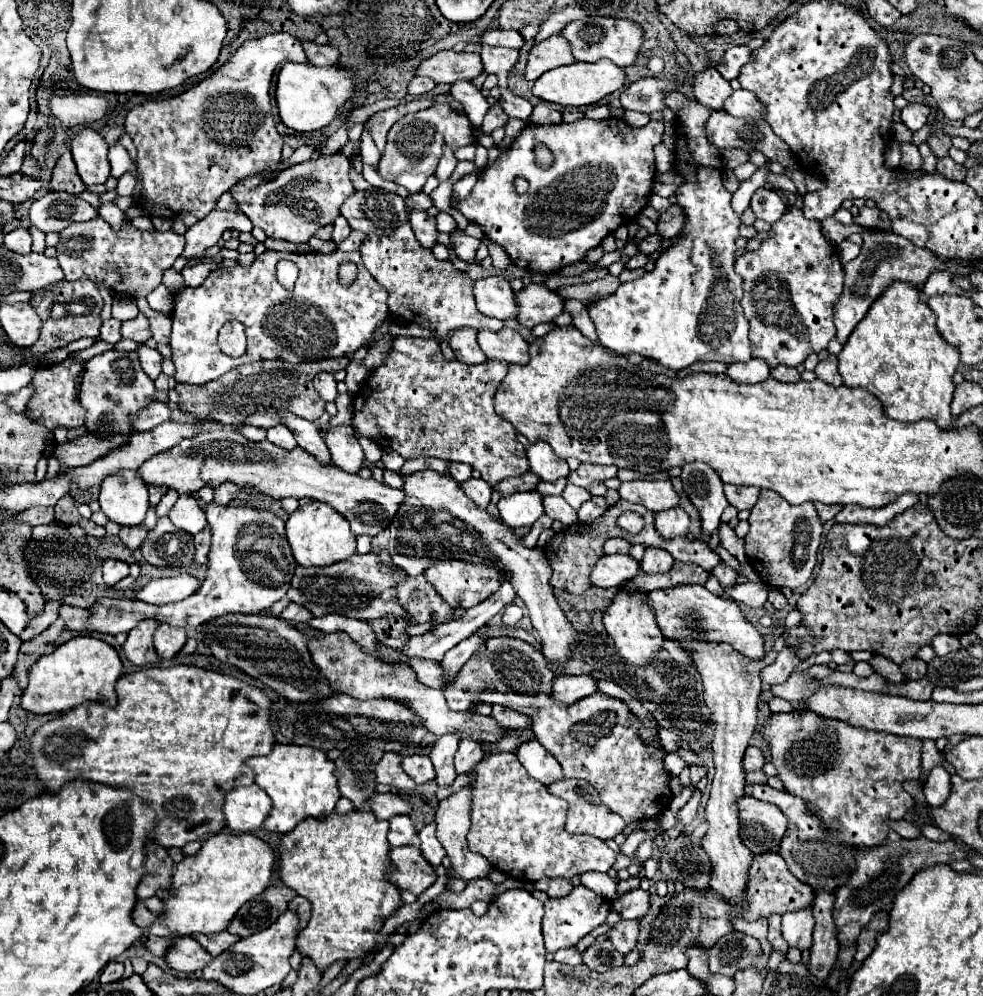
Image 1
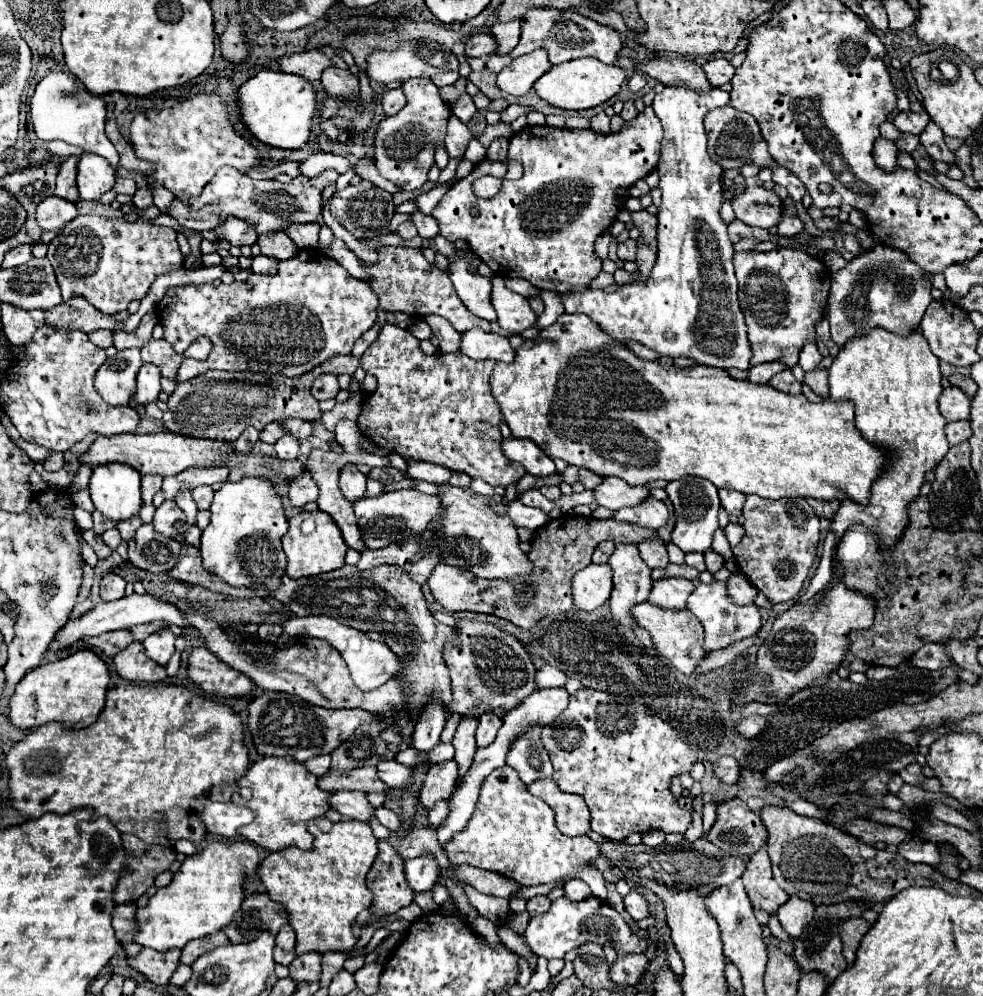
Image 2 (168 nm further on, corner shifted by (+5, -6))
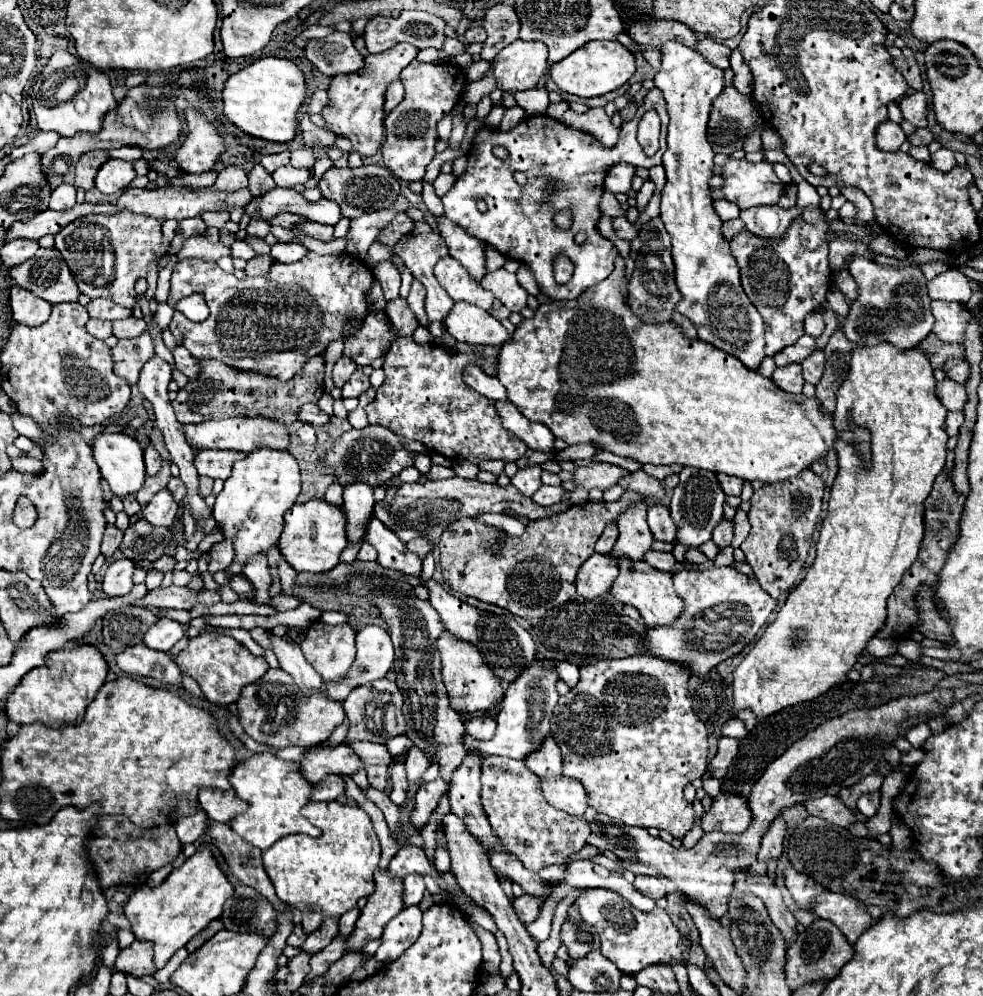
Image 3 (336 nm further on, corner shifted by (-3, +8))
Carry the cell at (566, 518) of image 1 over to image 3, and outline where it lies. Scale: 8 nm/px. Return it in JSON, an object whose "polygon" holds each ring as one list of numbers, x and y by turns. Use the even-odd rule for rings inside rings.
{"polygon":[[526,466,522,470,518,470,514,474,514,478,510,478,510,482,526,496,532,496,540,486,540,474,542,474,542,468,540,466]]}

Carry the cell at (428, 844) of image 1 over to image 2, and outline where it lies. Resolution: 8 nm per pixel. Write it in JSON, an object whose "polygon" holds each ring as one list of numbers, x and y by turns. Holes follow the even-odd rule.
{"polygon":[[424,852,422,856,416,856,404,864,404,874,414,892,424,892,436,884,440,866,432,852]]}

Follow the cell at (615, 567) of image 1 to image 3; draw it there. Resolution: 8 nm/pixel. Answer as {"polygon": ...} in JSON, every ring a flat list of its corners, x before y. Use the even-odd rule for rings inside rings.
{"polygon":[[592,554,576,574,576,590,584,598,598,598,610,592,614,578,618,576,618,564,604,554]]}

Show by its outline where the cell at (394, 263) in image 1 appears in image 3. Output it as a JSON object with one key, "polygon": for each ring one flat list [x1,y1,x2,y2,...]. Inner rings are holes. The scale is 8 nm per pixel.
{"polygon":[[442,258,442,262,438,262,438,266,434,268,434,274,440,286,448,292,448,296,454,302,468,302,484,310,492,308,494,296,488,290,484,290,478,282,474,282,470,274,464,270,464,266,454,258]]}

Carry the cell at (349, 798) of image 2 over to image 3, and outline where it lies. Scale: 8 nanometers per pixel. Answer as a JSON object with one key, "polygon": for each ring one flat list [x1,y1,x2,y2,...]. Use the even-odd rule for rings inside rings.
{"polygon":[[330,774,326,778,322,778,322,782,314,784,314,790,310,792,310,800,336,800,338,794,344,794,344,780,336,774]]}

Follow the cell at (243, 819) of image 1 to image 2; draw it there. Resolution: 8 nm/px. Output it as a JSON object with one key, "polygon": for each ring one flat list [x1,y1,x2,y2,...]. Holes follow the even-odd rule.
{"polygon":[[210,802,202,812,202,820,206,822,208,832,222,838,234,838,238,828,250,824,254,816,254,810,234,802]]}

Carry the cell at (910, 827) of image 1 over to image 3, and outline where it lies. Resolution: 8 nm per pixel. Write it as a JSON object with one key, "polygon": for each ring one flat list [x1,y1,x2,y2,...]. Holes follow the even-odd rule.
{"polygon":[[822,796,822,798,808,800,808,814,818,816,842,828,848,828,850,824,854,824,852,810,848,810,836,796]]}

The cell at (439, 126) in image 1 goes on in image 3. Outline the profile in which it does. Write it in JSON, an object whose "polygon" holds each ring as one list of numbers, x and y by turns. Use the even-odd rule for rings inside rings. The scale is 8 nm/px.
{"polygon":[[414,60,414,64,406,66,400,72,400,82,404,84,404,100,386,116,386,140,382,146,384,164,404,182,420,182,424,178,424,170,434,158,434,144,438,140,436,124,442,120,460,98,460,92,466,84,466,74,460,66,442,62,442,64,426,64]]}

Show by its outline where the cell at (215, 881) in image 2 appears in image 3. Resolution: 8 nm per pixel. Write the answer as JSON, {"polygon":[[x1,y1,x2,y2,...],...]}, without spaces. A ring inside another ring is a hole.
{"polygon":[[198,850,160,886,140,886,124,904,124,914,132,924,136,940,154,944,154,966,160,970,168,964,178,948,184,948,200,930,222,914,224,902,232,896,232,886,220,870,210,850]]}

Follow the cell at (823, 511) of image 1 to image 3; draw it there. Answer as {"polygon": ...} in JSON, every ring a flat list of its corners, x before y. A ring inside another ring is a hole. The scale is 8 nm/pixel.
{"polygon":[[830,448,828,452,826,452,826,456,822,458,822,460,816,460,812,466,810,466,810,470,814,472,814,474,818,474,818,476,822,476,822,480,824,480,824,484,830,488,832,486,832,482,834,482,834,478,836,478,836,474,838,474,838,462,836,462,836,452]]}

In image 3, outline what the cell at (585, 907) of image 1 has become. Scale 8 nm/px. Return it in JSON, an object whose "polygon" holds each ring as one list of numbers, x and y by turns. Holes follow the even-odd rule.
{"polygon":[[590,888,578,900,580,916,586,924,594,926,600,942,604,944,604,956,612,960,622,974,634,976,638,970,652,966,652,964,672,964,672,962,686,962,686,944,684,934,674,928,670,916,664,908,654,908,652,912,642,912,634,908,626,898,612,890]]}

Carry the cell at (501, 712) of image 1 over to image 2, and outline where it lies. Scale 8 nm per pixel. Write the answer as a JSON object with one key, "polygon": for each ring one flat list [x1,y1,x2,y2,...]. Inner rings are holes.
{"polygon":[[482,714,476,730,476,746,488,746,494,742,498,728,502,726,502,718,496,714]]}

